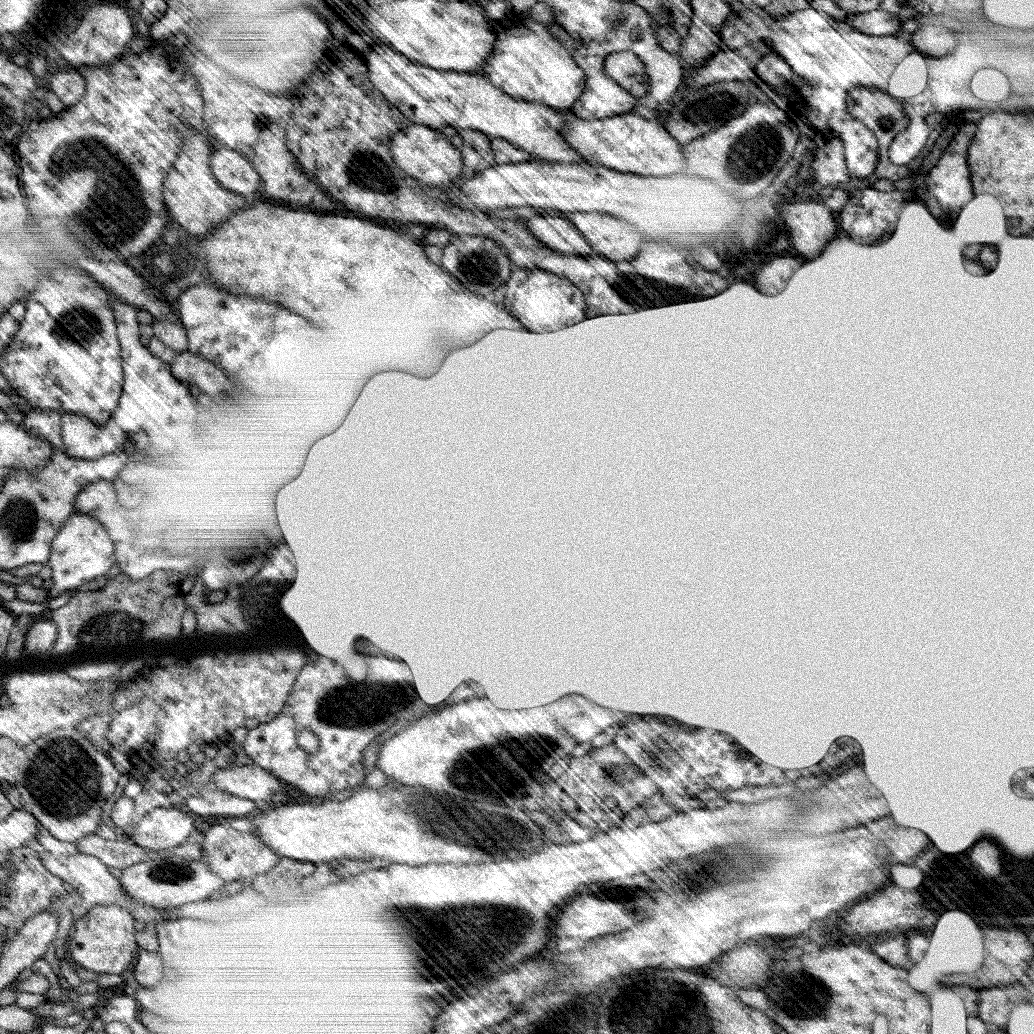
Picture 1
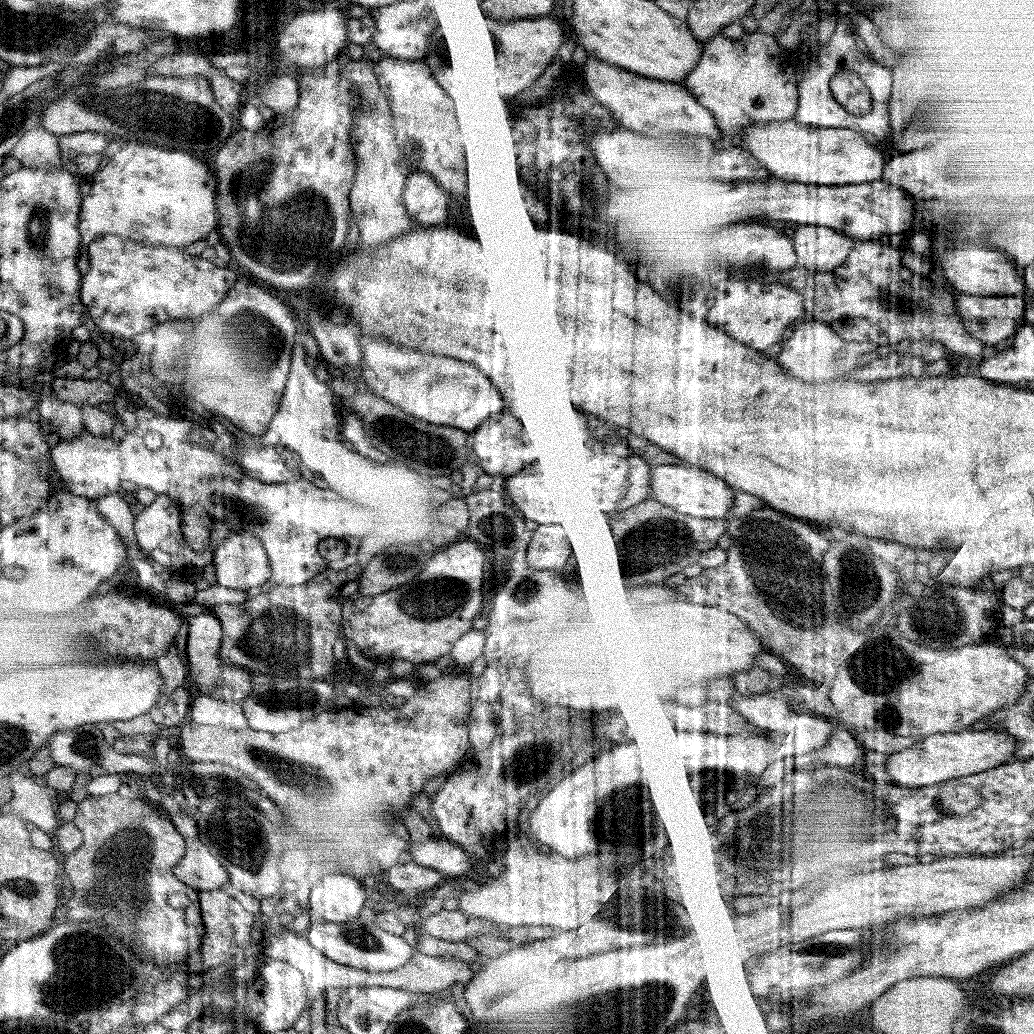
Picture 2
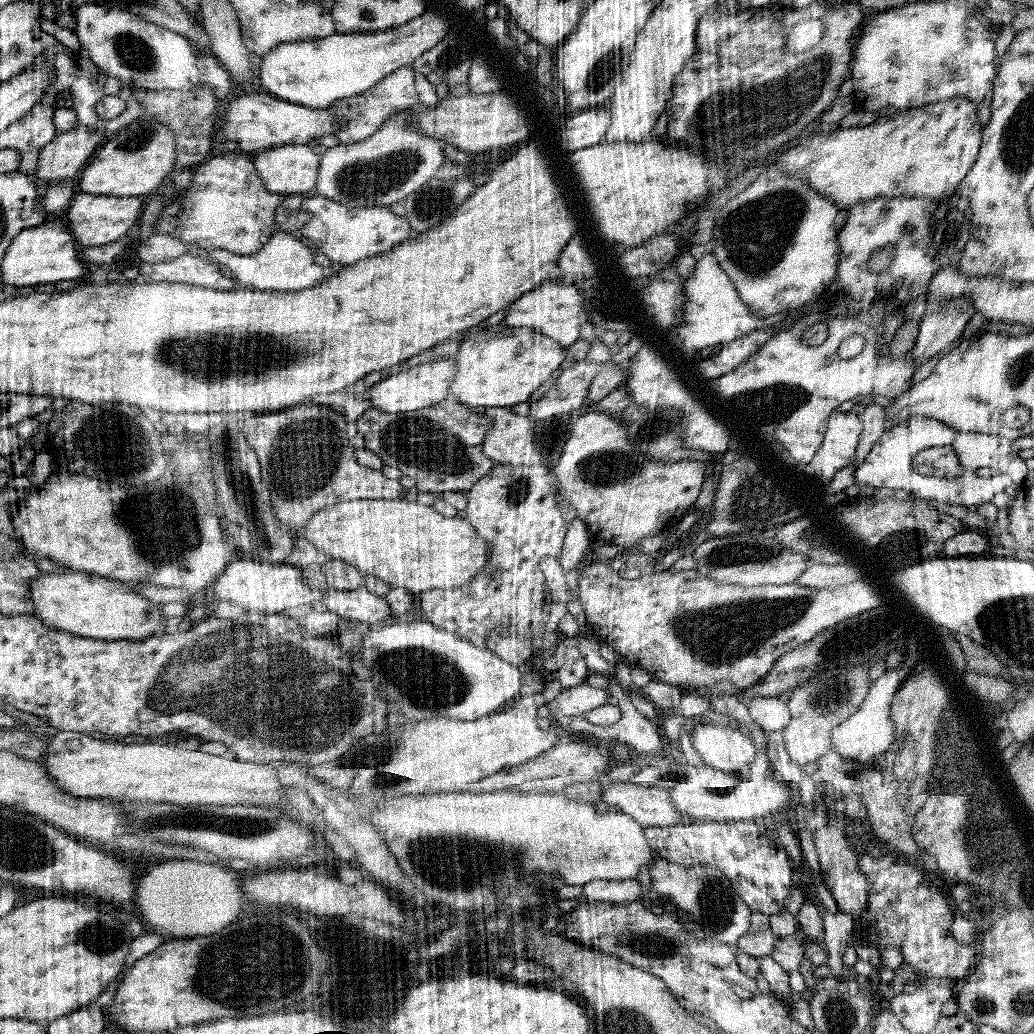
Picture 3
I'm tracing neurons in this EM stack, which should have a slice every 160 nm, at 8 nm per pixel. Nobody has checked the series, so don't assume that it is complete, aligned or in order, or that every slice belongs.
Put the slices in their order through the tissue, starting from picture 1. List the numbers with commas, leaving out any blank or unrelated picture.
1, 2, 3

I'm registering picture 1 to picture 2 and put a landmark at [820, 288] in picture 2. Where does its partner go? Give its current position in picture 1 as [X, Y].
[615, 289]

